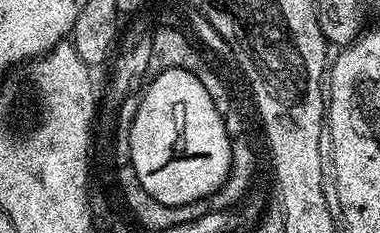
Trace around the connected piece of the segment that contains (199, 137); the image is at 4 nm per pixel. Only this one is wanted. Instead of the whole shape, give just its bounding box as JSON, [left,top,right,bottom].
[128,68,231,205]

